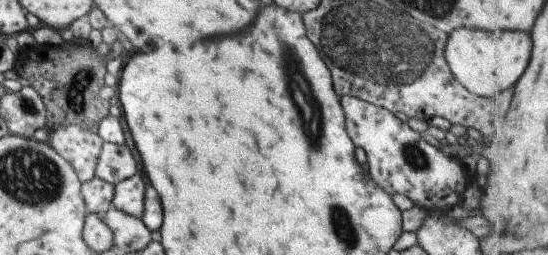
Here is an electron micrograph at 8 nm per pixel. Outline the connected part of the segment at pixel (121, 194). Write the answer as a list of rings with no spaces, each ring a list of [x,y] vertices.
[[[134,173],[114,189],[113,205],[126,214],[137,218],[143,217],[145,183],[139,173]]]

